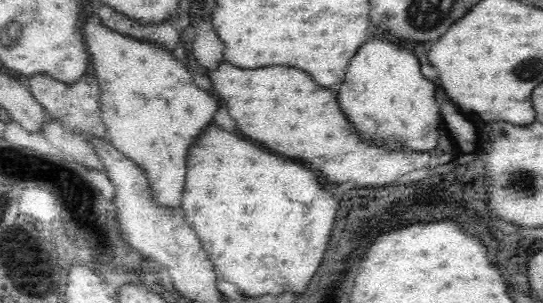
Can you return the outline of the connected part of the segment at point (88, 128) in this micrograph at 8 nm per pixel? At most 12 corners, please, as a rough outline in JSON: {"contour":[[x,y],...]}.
{"contour":[[92,70],[65,84],[25,80],[68,131],[104,139],[100,84]]}

